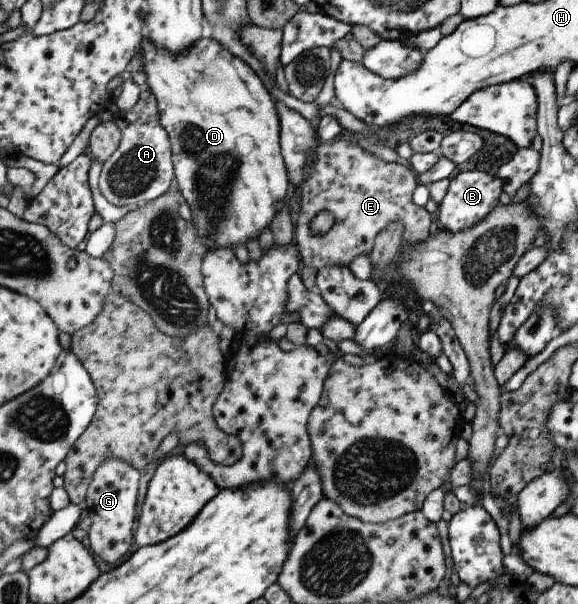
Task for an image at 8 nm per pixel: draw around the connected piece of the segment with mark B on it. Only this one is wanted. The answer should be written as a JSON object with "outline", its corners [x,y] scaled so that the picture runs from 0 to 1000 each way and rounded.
{"outline":[[[827,281],[792,286],[789,293],[780,293],[775,320],[760,336],[758,366],[768,373],[766,379],[775,379],[780,386],[813,379],[863,338],[869,316],[869,296],[862,291]]]}

